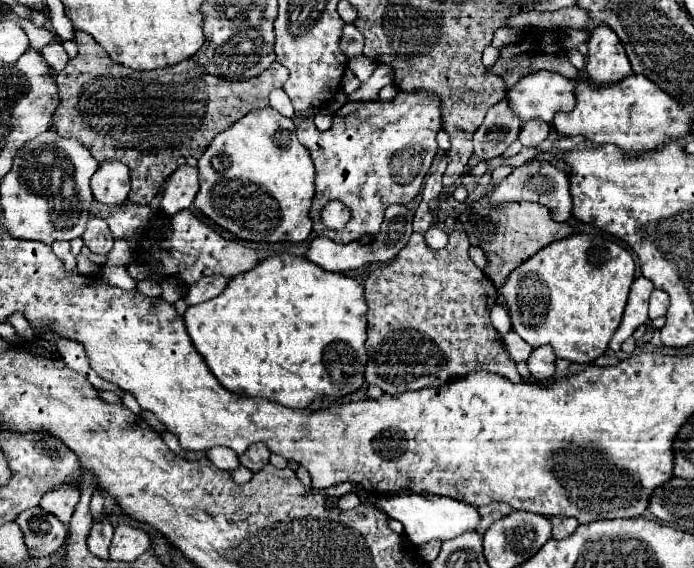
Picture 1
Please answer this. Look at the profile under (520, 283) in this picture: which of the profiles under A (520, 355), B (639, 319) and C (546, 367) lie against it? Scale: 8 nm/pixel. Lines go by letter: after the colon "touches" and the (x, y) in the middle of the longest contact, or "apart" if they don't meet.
A: touches (522, 338)
B: touches (622, 313)
C: touches (550, 347)

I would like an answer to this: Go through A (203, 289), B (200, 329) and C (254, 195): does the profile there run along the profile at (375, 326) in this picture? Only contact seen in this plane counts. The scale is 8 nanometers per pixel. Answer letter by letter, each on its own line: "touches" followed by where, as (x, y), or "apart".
A: apart
B: touches (366, 332)
C: apart

